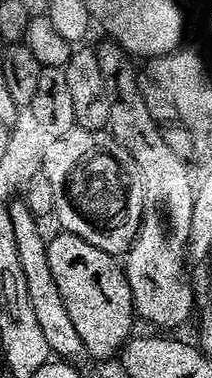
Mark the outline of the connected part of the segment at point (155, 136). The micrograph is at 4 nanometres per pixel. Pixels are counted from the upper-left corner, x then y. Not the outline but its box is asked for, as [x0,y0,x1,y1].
[97,43,195,328]

